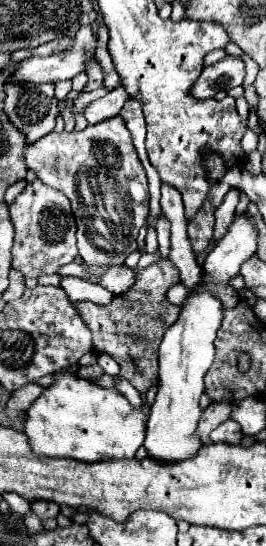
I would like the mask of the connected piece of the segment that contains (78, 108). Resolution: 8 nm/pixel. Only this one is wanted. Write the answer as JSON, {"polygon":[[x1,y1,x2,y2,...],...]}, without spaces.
{"polygon":[[100,86,100,88,92,90,92,92,82,92,82,94,74,100,72,114,84,114,84,108,86,108,90,102,94,102,94,100,100,98,100,96,106,96,108,92,110,92,110,88,106,88,106,86]]}

